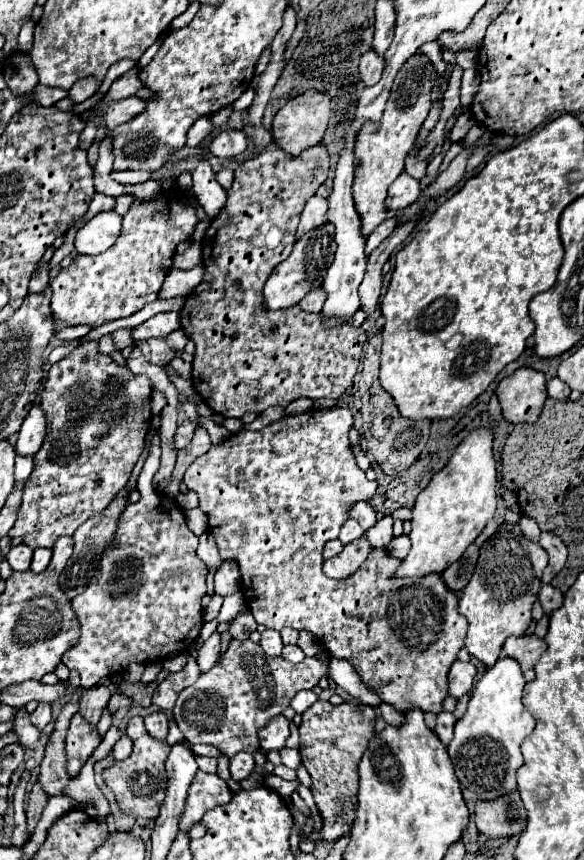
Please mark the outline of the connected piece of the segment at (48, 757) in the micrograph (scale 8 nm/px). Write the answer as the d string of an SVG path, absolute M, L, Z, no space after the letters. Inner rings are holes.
M71 697L71 701L63 707L61 715L55 721L55 729L47 741L47 747L45 747L39 781L45 789L45 793L49 793L49 795L63 795L63 789L67 787L67 783L71 779L67 773L65 733L67 733L71 717L77 713L77 703L79 703L79 697Z

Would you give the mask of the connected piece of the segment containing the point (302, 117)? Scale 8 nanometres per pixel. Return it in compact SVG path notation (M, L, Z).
M307 91L303 95L297 95L293 99L289 99L275 115L273 119L273 127L271 127L271 135L273 141L289 155L299 155L303 149L313 147L321 141L325 127L329 123L331 117L331 105L329 105L329 95L321 93L321 91Z

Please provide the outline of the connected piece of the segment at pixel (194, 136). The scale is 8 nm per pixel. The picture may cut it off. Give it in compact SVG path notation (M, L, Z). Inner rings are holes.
M205 115L205 117L199 117L199 119L191 125L191 129L189 129L189 133L187 133L187 145L189 145L189 147L199 145L201 139L203 139L209 131L211 131L211 121L209 121L209 117L207 117L207 115Z

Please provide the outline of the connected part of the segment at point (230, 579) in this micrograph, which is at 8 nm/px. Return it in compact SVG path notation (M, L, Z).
M223 561L215 573L215 593L217 595L231 595L241 589L241 573L235 561Z

